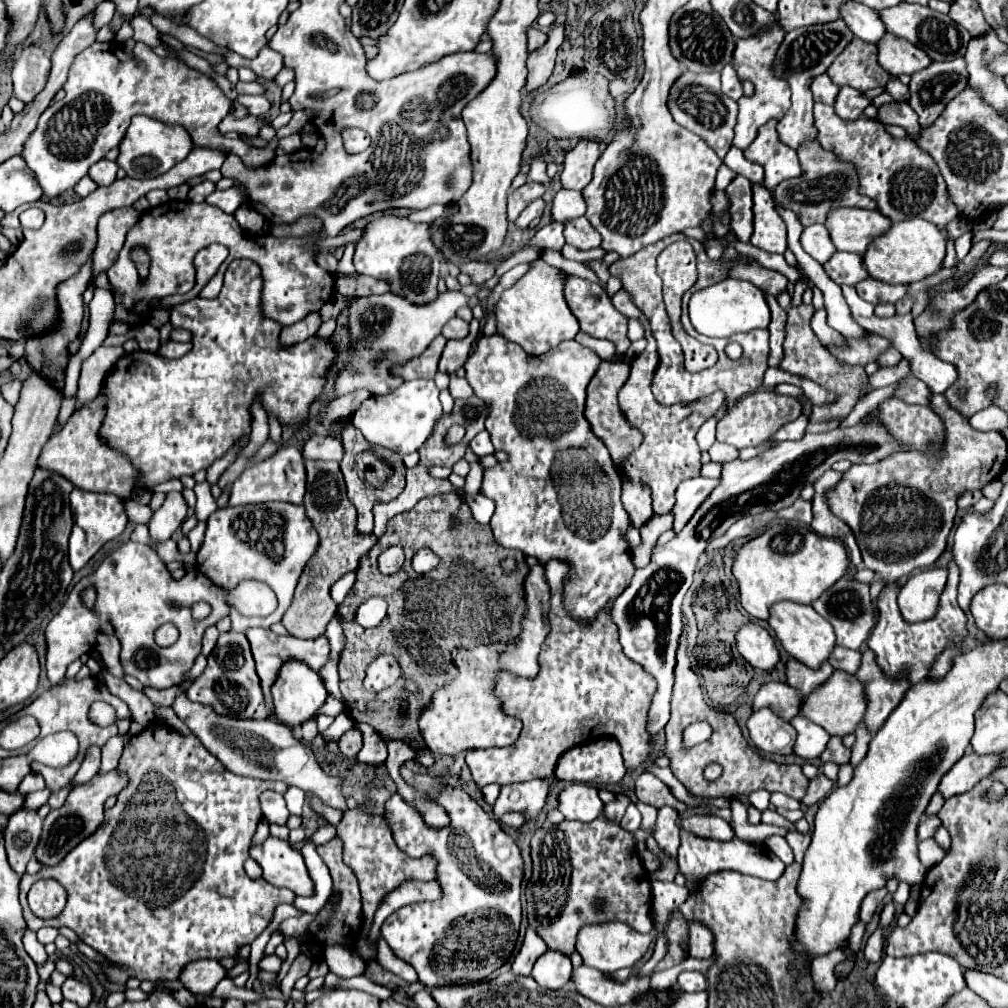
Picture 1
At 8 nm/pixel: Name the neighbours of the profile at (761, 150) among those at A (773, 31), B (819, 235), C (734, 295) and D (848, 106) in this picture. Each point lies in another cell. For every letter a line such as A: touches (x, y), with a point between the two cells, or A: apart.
A: touches (758, 128)
B: apart
C: apart
D: apart

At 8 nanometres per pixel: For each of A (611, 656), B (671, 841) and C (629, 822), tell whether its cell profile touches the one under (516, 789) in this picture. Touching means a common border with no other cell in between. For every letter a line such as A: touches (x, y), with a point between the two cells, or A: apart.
A: touches (530, 780)
B: apart
C: apart

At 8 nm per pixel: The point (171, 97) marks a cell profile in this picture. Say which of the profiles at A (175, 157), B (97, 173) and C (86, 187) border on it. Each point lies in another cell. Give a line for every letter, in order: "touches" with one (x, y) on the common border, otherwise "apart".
A: touches (157, 120)
B: touches (93, 164)
C: touches (78, 180)

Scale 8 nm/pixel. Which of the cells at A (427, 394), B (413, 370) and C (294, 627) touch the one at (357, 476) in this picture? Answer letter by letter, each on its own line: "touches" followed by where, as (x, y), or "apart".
A: touches (374, 443)
B: apart
C: touches (356, 514)

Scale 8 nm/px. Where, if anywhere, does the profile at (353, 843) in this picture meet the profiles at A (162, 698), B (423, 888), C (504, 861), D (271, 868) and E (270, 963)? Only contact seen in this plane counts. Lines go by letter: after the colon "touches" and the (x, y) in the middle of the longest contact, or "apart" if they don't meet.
A: apart
B: touches (386, 897)
C: touches (403, 850)
D: apart
E: apart

